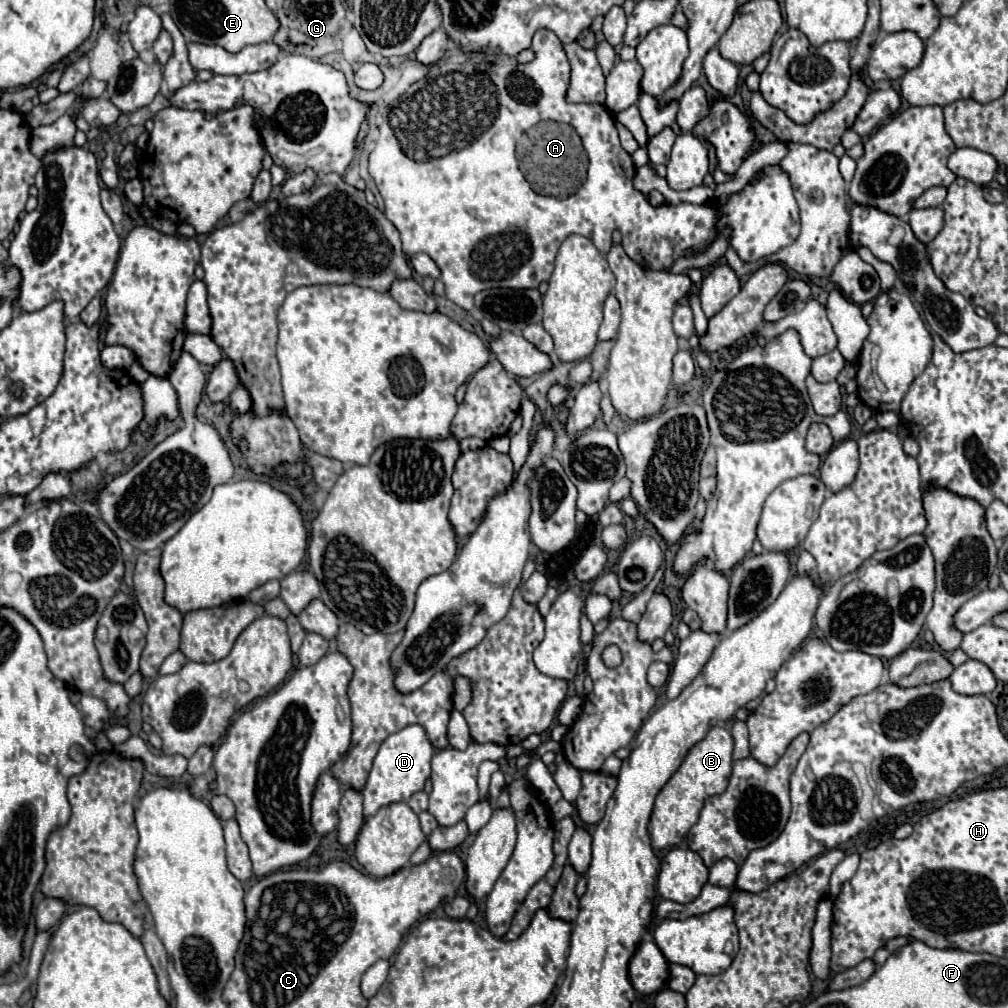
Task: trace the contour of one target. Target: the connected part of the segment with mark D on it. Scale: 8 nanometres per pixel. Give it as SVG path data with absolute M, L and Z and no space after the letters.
M412 724L406 726L394 734L390 734L376 758L374 758L374 766L370 770L368 782L362 788L362 796L364 796L364 816L374 816L378 812L380 806L392 804L392 802L406 802L408 796L412 796L414 792L424 788L424 780L430 778L430 760L434 756L434 748L428 742L422 726Z

